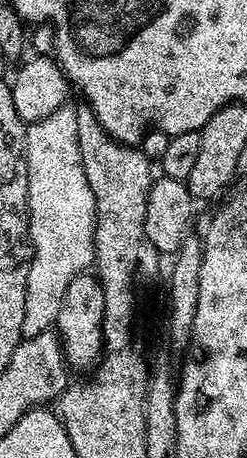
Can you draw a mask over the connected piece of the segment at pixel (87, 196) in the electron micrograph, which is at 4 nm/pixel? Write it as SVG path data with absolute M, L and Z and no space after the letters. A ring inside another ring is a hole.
M62 105L45 119L27 127L24 153L28 156L28 237L32 240L32 262L26 276L26 316L22 316L22 332L24 338L32 338L55 327L58 308L62 308L62 296L66 296L70 280L93 265L96 209L94 192L90 192L90 184L86 184L86 172L78 152L78 120L71 105Z

